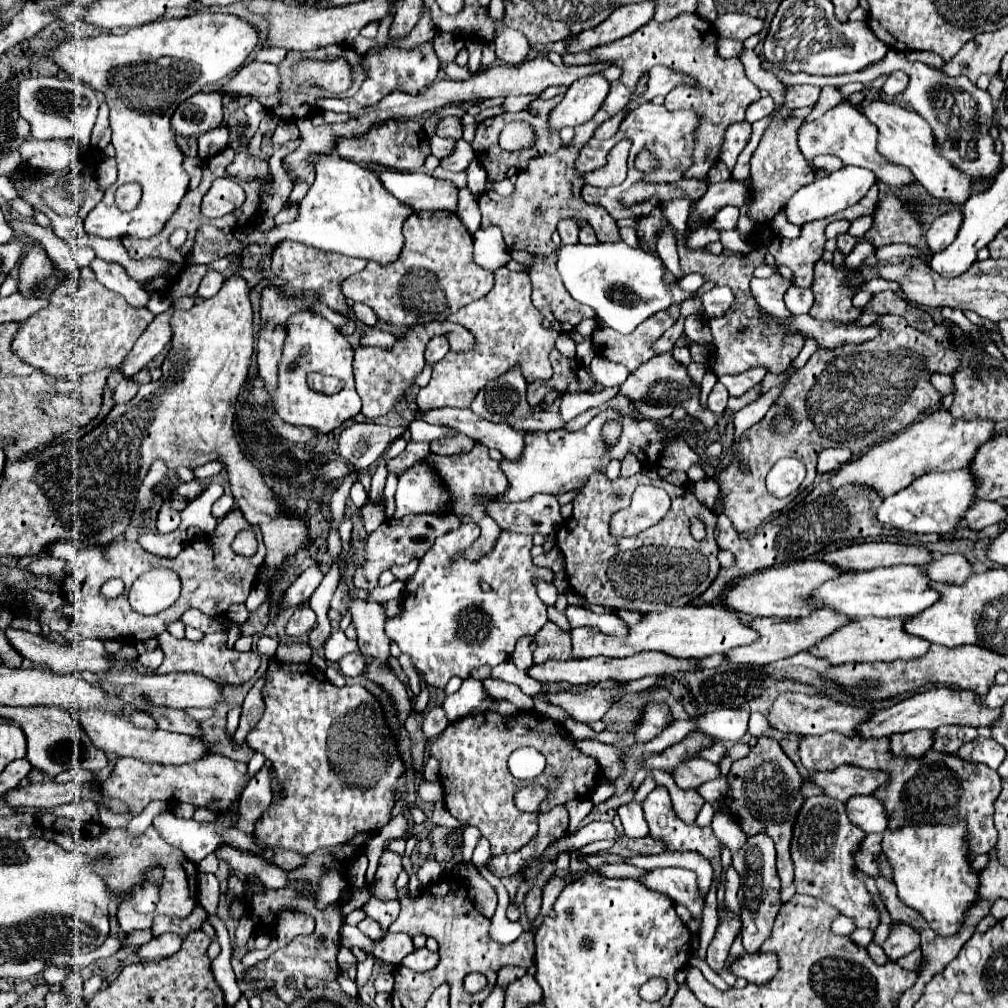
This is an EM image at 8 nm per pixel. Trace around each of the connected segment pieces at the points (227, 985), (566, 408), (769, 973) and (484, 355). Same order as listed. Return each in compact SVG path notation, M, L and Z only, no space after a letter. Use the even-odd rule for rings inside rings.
M209 914L207 920L209 920L209 924L213 926L213 930L217 934L217 942L221 944L221 954L213 960L213 974L215 974L215 980L223 986L227 1004L235 1006L235 1002L241 996L241 990L237 988L235 974L233 974L233 968L231 968L231 938L229 938L229 932L227 932L221 918Z
M620 386L607 387L599 392L581 392L581 394L565 394L563 396L563 404L561 404L561 416L565 416L565 420L569 422L571 418L579 416L581 412L595 408L595 406L603 406L607 400L611 400L613 396L617 396Z
M741 954L729 966L735 978L745 978L753 984L765 984L777 974L777 958L771 954Z
M507 268L497 270L493 290L485 298L457 310L447 320L465 326L473 334L475 344L467 352L447 354L441 362L437 362L431 382L417 394L415 402L419 410L433 410L441 406L467 408L489 380L503 376L515 366L521 368L523 378L529 384L535 380L549 380L553 376L549 352L555 348L559 332L543 328L543 318L531 302L531 282L527 272L509 272Z

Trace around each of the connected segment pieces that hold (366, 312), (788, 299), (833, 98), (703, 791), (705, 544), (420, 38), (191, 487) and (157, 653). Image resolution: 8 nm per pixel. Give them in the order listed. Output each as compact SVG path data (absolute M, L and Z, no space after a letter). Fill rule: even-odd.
M353 304L351 310L353 310L355 320L359 320L361 324L365 324L365 326L375 326L377 316L373 314L373 310L369 310L369 306L365 306L365 304Z
M791 286L785 294L785 304L787 304L787 310L793 312L793 314L805 314L809 312L809 308L813 306L813 292L809 288L797 288L797 286Z
M823 86L821 88L821 98L817 100L817 106L811 110L811 114L807 116L807 122L817 120L823 112L827 112L833 104L839 104L843 100L843 94L839 92L837 86Z
M721 776L715 780L702 784L697 791L705 799L706 802L713 803L724 798L728 790L727 778Z
M597 472L589 476L587 484L575 496L573 516L561 524L555 538L565 556L567 580L575 594L585 598L589 604L627 608L631 612L649 612L685 606L711 586L721 568L717 560L719 546L713 538L715 524L717 514L703 506L687 486L673 486L665 480L649 480L643 474L609 480L603 472ZM647 482L663 488L671 496L673 506L669 514L665 514L659 524L639 532L637 536L613 536L607 530L609 516L628 507L633 490ZM691 516L699 516L707 524L707 536L701 542L693 540L689 534Z
M423 5L422 18L419 23L411 30L409 36L405 36L405 38L395 42L395 46L397 48L403 48L403 50L413 50L413 48L417 48L417 46L433 40L433 36L435 36L433 22L430 18L428 8Z
M191 480L191 482L181 482L177 486L177 490L181 490L181 494L185 494L187 498L197 498L201 494L201 486L197 480Z
M155 648L155 650L151 650L151 652L145 652L145 654L141 654L141 656L139 656L139 662L141 662L145 668L157 670L157 668L161 666L163 658L165 658L163 650L161 650L161 648Z

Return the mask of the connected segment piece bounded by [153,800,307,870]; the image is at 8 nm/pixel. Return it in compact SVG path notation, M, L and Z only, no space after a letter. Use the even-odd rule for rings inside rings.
M233 800L231 806L227 808L227 812L219 814L213 822L195 822L195 820L185 820L185 818L179 818L175 816L173 812L161 812L159 816L153 818L153 828L161 834L161 838L179 848L191 862L201 862L207 854L215 852L217 848L221 846L231 846L235 850L241 850L241 852L247 852L247 854L253 854L253 856L261 856L265 862L269 864L275 864L283 870L295 870L299 866L303 866L307 862L307 858L295 850L285 850L285 848L271 848L267 846L263 840L259 840L255 834L247 834L243 832L241 828L237 828L237 814L239 814L239 802Z

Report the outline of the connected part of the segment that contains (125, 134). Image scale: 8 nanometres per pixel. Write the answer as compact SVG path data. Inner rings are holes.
M191 14L173 20L155 20L137 28L127 30L125 34L99 34L95 38L81 40L63 40L57 48L49 50L47 58L55 62L65 74L77 76L81 82L89 84L93 90L105 96L109 106L109 124L113 130L113 146L117 150L119 178L113 186L105 190L103 200L87 214L85 232L113 238L113 236L135 236L151 238L159 234L171 214L177 210L181 198L189 188L189 176L183 170L183 152L175 142L175 130L171 128L171 116L181 102L199 92L201 86L219 82L229 74L235 74L241 64L249 58L251 50L257 46L259 34L247 22L231 14ZM127 182L137 182L143 188L143 198L139 206L131 212L121 212L115 204L115 190Z

